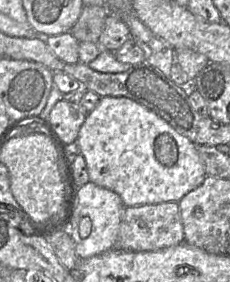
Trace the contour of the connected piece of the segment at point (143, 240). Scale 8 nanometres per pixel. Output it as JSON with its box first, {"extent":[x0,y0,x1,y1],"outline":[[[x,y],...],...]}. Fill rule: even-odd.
{"extent":[116,202,184,251],"outline":[[[178,202],[125,207],[116,238],[116,247],[130,251],[156,251],[184,241]]]}

